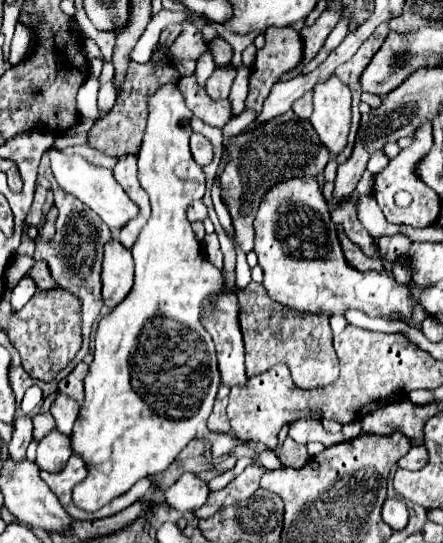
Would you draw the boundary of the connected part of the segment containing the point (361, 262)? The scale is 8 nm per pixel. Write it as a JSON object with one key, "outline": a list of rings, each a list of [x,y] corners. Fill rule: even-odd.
{"outline":[[[337,228],[339,232],[339,240],[345,252],[347,262],[357,268],[357,270],[381,270],[383,268],[383,260],[379,260],[379,256],[367,256],[361,248],[355,248],[355,244],[351,244],[351,240],[347,240],[343,228]]]}

